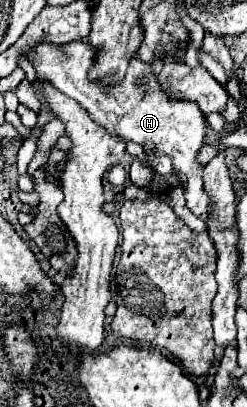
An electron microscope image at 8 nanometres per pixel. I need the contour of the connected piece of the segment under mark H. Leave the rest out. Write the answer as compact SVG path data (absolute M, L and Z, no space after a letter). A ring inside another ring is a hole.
M42 42L28 54L28 60L36 68L36 76L40 80L48 80L62 94L74 98L82 108L90 112L96 124L104 126L112 136L124 142L138 142L142 146L154 144L154 156L170 156L174 174L184 176L184 196L186 206L202 220L208 220L210 196L204 190L202 172L204 164L198 162L200 150L206 146L206 118L198 106L198 102L184 102L168 98L156 80L152 68L146 68L136 56L130 58L128 72L120 84L102 88L100 84L88 80L90 64L94 62L94 48L86 42L68 42L64 46ZM138 76L146 76L144 86L136 86ZM102 88L102 90L100 90Z

